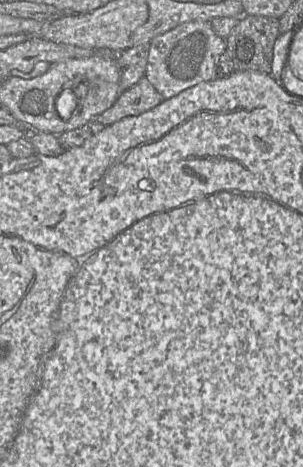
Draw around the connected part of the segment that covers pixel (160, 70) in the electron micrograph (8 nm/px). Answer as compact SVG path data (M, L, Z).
M210 22L183 23L150 41L144 76L163 100L167 100L183 90L214 79L217 59L225 50L225 39L214 33Z

